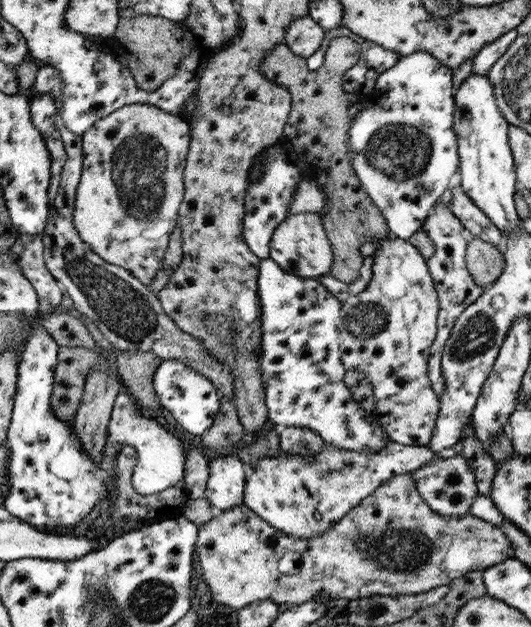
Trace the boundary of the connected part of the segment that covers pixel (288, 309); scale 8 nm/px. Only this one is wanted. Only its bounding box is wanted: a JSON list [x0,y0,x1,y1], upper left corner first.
[257,260,391,452]

